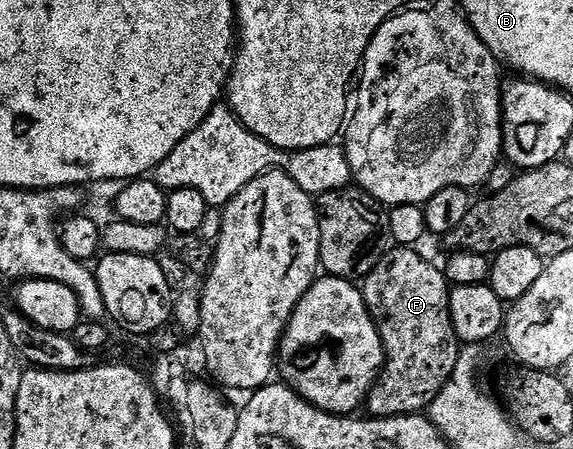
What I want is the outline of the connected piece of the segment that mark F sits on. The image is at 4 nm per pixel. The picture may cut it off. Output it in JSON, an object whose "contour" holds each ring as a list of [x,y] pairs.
{"contour":[[[407,245],[392,246],[361,283],[363,300],[379,330],[385,356],[383,370],[365,404],[376,419],[426,412],[450,381],[459,360],[461,344],[449,313],[449,280],[440,268],[438,271],[415,251]]]}

